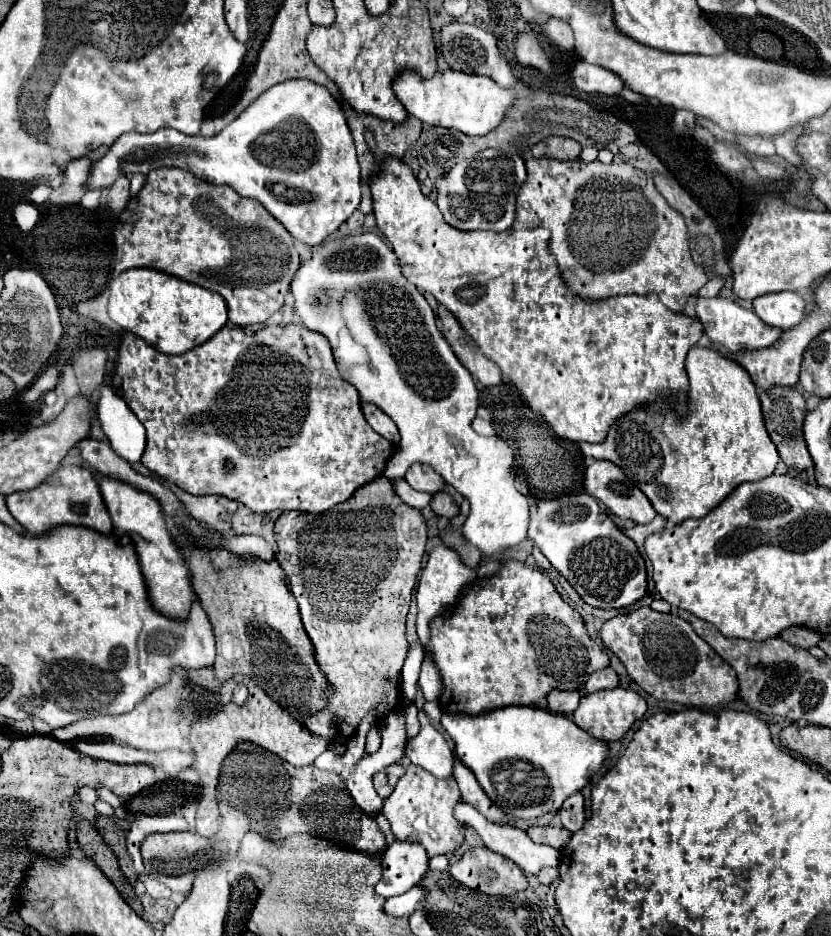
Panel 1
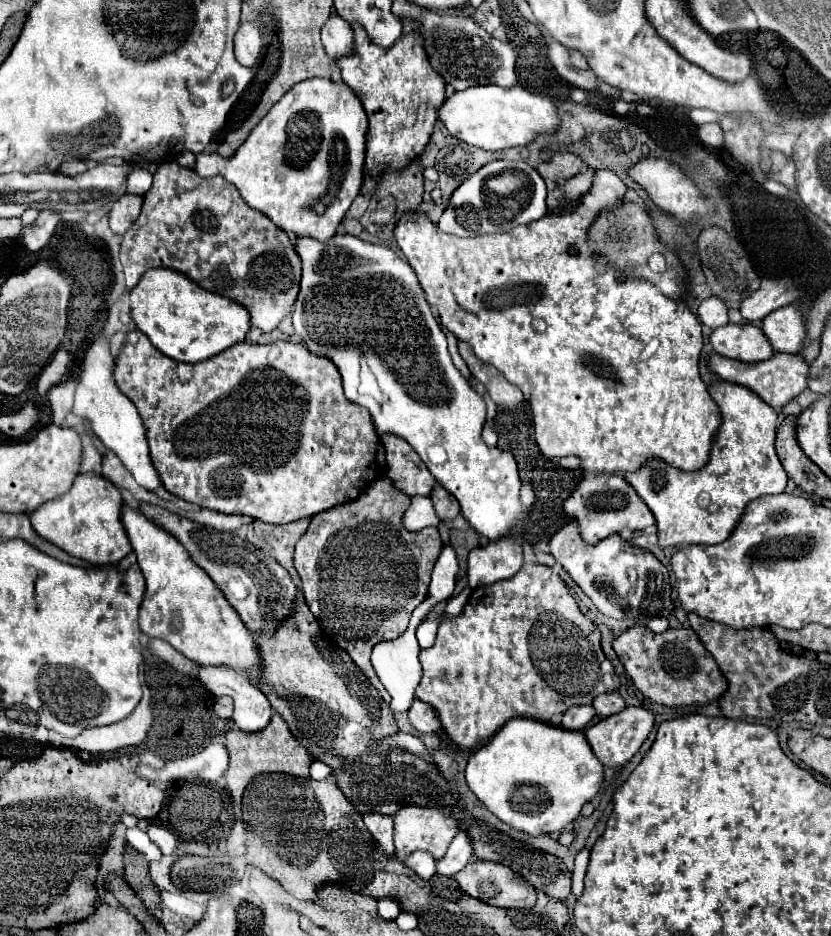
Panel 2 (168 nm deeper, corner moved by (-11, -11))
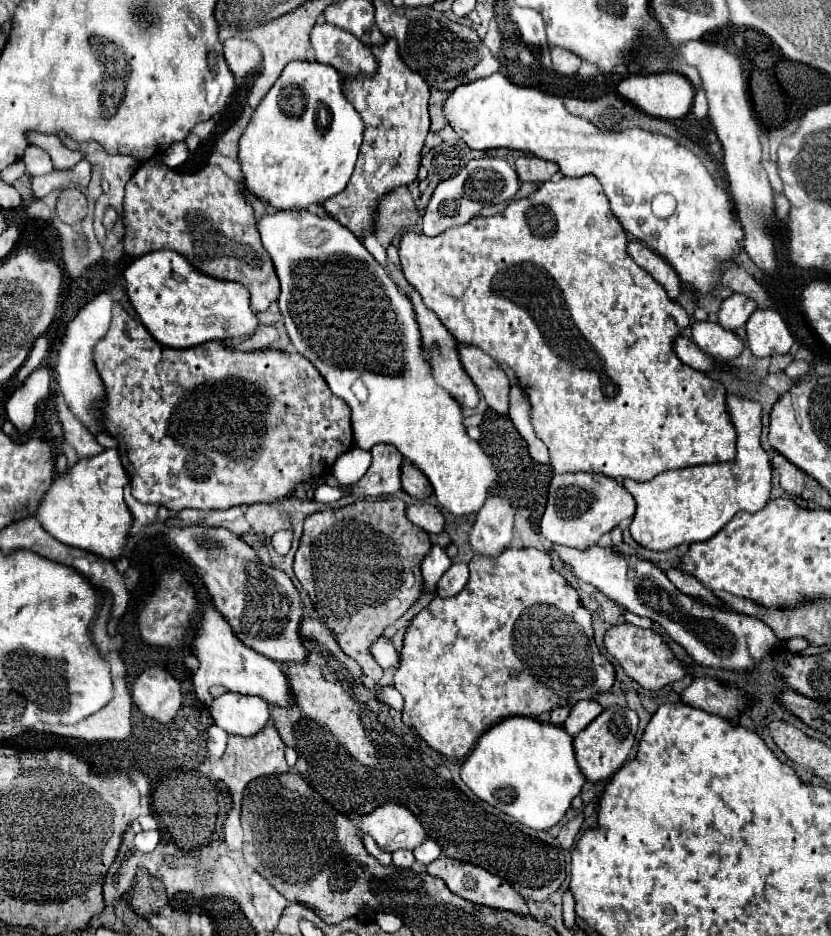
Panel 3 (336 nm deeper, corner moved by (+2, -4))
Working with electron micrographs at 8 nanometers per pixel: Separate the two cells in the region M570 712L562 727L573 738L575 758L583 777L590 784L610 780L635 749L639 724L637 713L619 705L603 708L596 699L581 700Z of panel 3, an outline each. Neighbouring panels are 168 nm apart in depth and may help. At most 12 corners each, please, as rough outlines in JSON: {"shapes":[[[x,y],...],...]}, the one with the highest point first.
{"shapes":[[[596,699],[572,706],[562,727],[567,735],[587,728],[603,709]],[[604,708],[573,738],[586,782],[608,781],[635,749],[639,718]]]}

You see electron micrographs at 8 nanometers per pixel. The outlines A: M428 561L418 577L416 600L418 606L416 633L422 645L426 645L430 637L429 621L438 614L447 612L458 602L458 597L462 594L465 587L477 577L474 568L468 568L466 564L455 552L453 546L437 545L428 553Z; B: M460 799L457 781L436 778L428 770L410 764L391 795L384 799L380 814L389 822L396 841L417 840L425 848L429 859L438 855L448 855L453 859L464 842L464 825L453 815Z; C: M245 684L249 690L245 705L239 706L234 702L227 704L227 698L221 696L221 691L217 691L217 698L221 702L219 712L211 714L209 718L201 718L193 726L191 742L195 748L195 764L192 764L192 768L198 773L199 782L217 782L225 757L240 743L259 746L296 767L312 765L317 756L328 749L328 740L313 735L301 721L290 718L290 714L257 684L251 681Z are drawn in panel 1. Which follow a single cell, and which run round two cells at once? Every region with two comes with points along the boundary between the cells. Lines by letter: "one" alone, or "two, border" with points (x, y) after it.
A: one
B: one
C: one

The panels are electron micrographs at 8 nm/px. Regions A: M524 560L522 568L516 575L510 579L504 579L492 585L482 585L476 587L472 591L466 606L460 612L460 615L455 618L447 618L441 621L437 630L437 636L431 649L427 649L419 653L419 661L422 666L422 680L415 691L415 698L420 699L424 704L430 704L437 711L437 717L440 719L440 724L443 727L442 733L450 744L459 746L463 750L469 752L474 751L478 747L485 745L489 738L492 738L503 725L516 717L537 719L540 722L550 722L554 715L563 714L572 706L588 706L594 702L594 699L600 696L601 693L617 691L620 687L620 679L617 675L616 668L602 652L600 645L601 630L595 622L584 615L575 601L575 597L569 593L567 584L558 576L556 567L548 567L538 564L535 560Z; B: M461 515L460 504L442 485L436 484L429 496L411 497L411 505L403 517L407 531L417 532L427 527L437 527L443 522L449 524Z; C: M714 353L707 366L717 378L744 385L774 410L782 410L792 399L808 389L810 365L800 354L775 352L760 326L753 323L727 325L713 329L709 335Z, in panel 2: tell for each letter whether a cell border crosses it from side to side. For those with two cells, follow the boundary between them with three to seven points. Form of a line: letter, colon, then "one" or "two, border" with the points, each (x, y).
A: one
B: two, border (429, 495), (435, 515), (440, 522)
C: two, border (714, 352), (727, 358), (748, 362), (763, 360), (775, 352)

